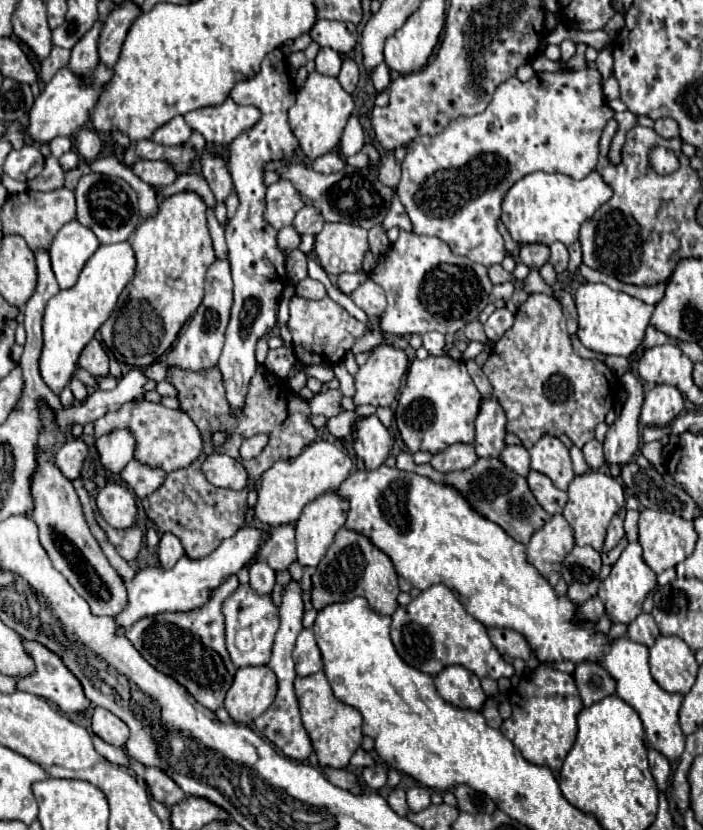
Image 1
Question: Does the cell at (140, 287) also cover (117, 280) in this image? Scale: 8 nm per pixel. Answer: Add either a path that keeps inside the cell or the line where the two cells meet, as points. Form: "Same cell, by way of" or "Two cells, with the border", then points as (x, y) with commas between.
Two cells, with the border (119, 299), (120, 295), (123, 293), (123, 290), (133, 281), (136, 272), (136, 258), (130, 241)

